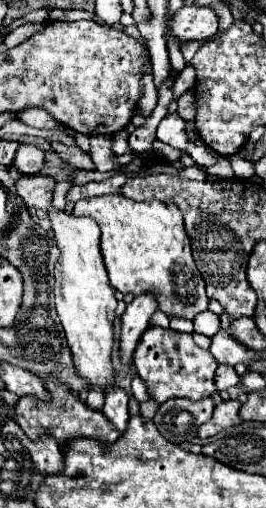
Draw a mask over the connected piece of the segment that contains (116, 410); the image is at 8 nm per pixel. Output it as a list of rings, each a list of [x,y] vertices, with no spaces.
[[[116,386],[116,388],[112,388],[112,392],[108,392],[102,414],[114,424],[114,428],[120,434],[126,432],[130,414],[128,414],[128,396],[126,396],[126,392],[122,388]]]

